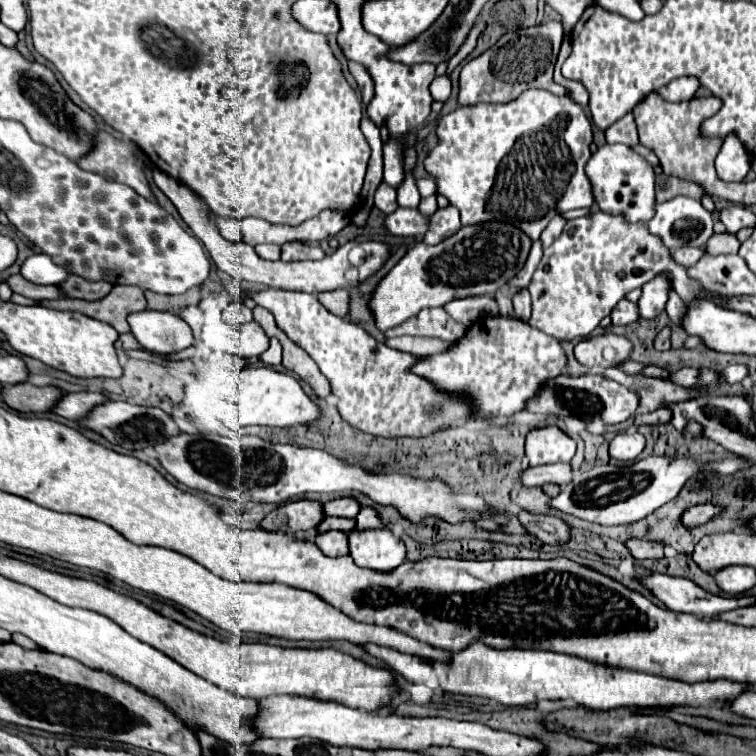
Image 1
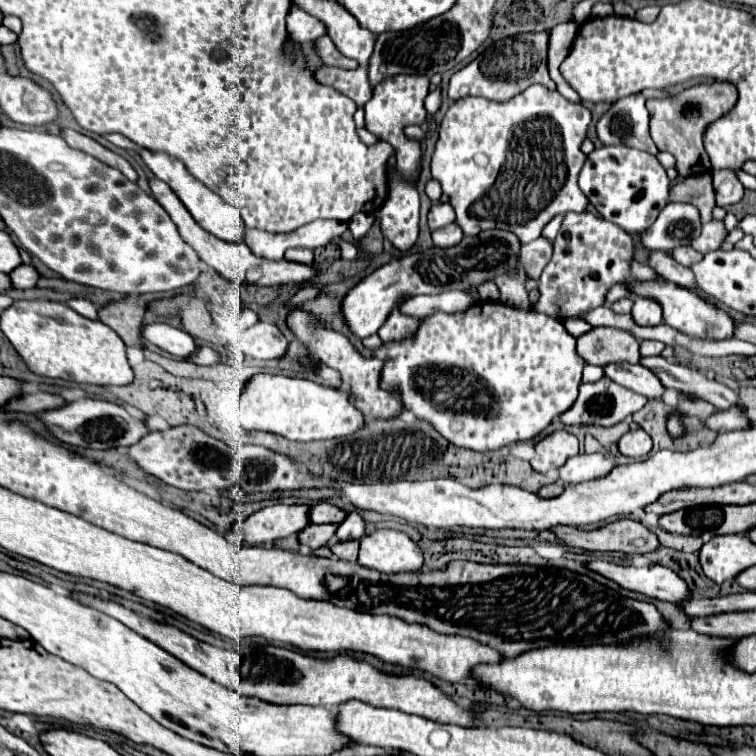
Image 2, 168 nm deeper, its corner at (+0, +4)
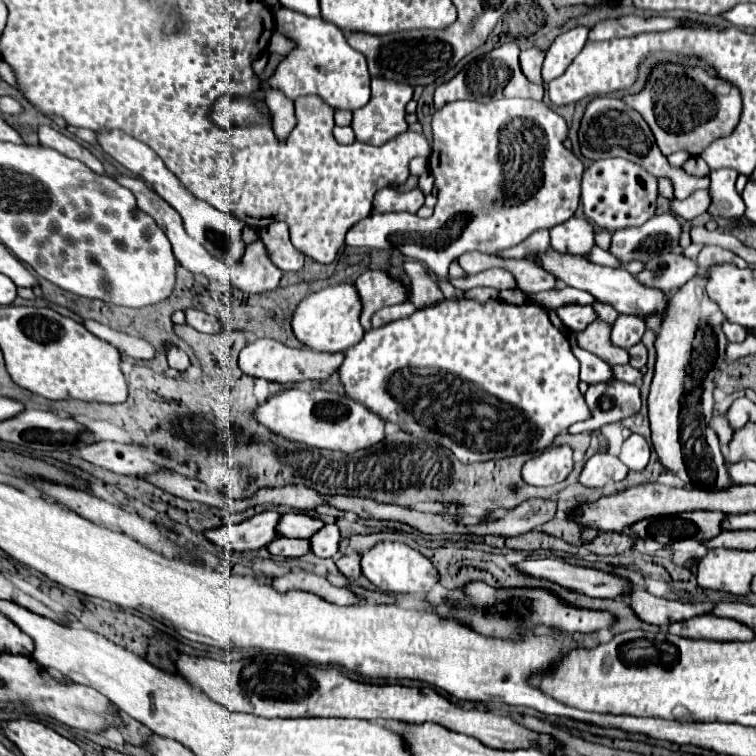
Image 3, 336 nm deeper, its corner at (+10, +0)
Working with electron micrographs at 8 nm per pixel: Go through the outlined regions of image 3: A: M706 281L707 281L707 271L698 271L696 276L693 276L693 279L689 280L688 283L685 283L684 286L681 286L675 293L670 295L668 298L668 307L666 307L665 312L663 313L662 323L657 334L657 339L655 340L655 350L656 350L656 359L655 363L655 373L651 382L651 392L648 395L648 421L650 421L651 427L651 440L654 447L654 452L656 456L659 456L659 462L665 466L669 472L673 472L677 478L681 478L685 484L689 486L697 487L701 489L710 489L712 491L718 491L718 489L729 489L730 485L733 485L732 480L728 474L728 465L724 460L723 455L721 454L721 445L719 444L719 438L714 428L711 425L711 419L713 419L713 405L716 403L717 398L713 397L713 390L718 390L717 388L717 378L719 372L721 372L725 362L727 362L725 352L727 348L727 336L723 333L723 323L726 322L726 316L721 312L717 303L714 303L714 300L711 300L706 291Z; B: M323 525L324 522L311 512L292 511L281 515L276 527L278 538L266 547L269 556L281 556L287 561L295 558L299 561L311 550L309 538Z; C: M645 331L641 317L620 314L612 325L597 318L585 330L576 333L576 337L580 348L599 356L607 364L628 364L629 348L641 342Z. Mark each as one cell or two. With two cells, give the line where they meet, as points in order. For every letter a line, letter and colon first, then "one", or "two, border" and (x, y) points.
A: one
B: two, border (278, 537), (304, 538), (308, 540)
C: two, border (612, 325), (609, 334), (610, 340), (627, 351)

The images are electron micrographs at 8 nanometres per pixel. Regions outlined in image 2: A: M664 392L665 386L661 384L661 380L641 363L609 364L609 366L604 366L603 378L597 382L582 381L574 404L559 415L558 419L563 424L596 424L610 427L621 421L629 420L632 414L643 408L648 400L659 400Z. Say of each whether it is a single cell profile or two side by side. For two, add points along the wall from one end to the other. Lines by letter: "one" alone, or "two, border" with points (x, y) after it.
A: two, border (604, 375), (606, 374), (617, 383), (641, 393), (648, 399)

